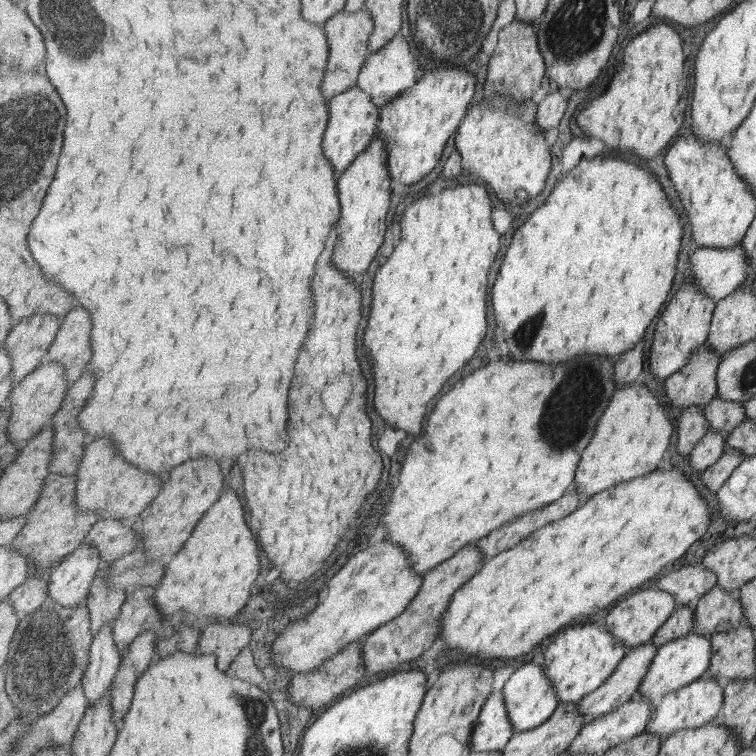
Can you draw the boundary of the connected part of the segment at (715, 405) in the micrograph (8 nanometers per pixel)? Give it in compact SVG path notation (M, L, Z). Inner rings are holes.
M716 397L704 408L704 415L710 424L710 429L722 430L727 435L732 433L746 418L746 403L733 402Z

